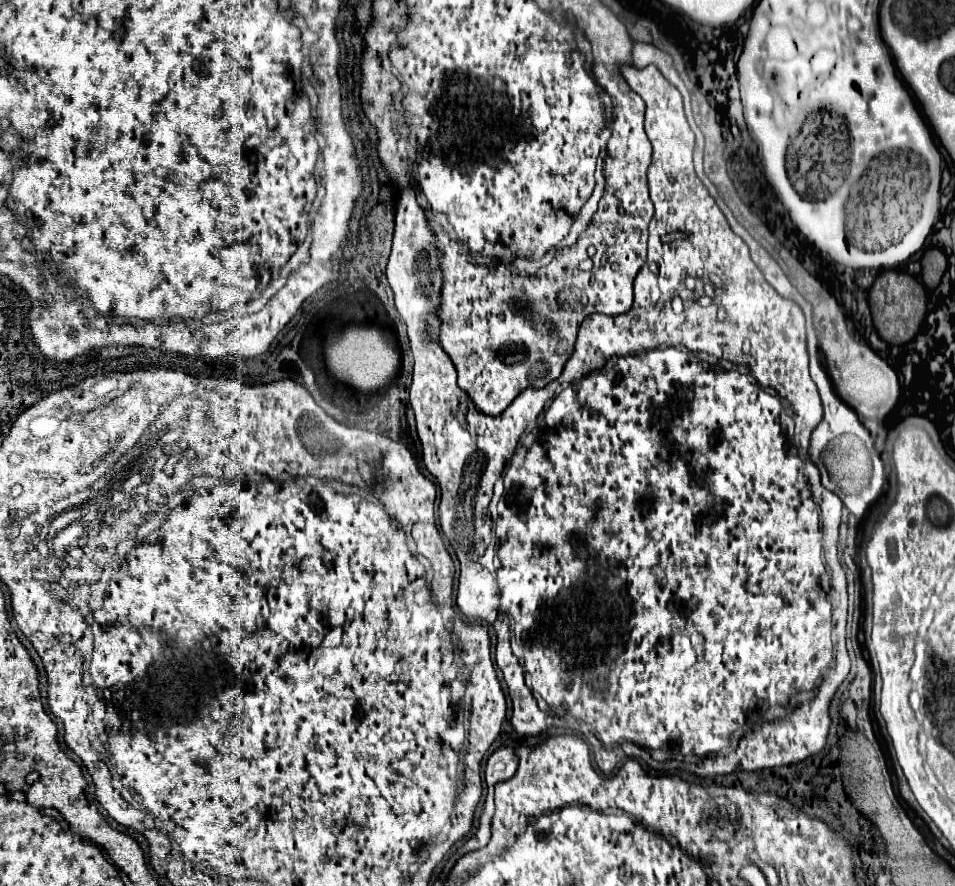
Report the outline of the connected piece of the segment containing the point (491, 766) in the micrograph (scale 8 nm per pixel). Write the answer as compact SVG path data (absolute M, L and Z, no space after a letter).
M500 747L494 751L486 763L486 783L492 789L498 781L510 779L518 769L518 757L512 747Z

